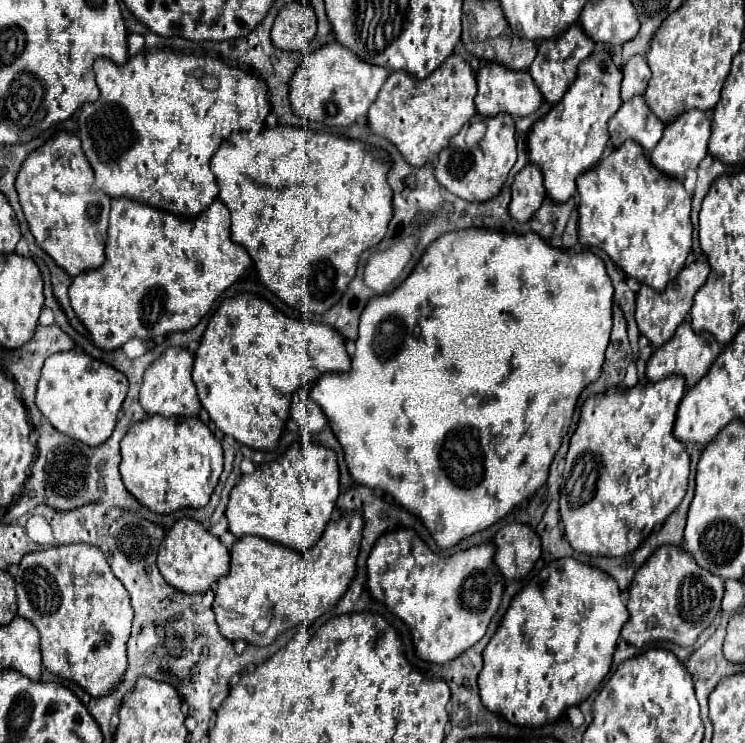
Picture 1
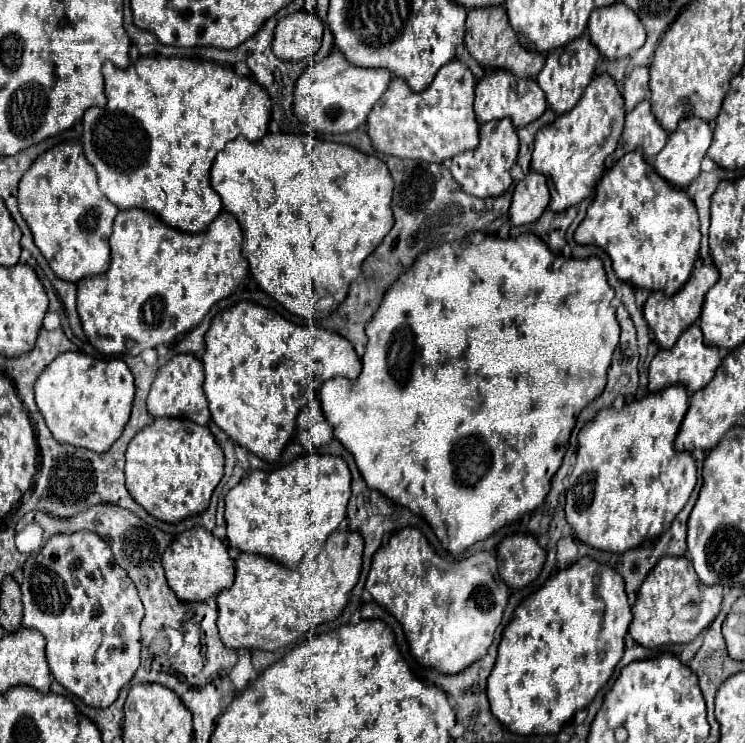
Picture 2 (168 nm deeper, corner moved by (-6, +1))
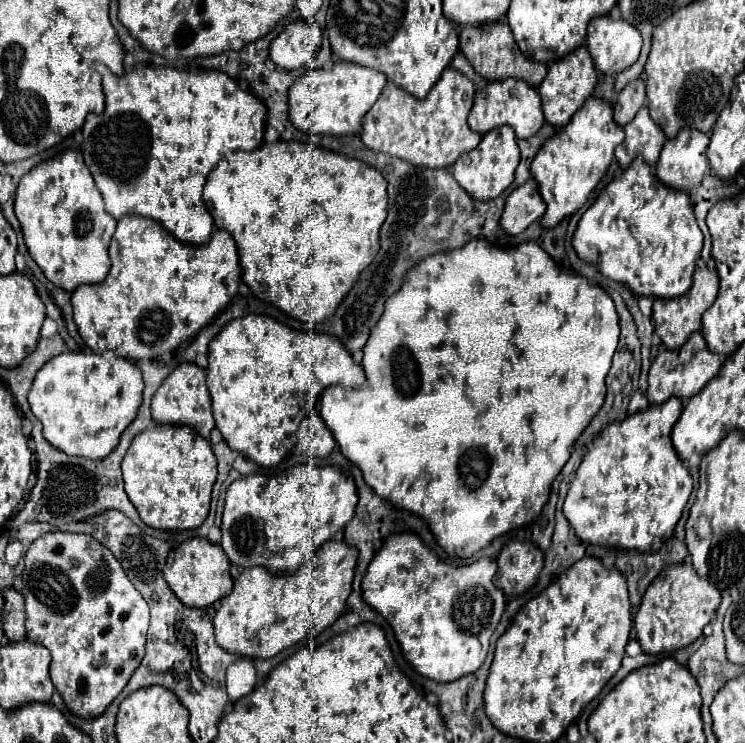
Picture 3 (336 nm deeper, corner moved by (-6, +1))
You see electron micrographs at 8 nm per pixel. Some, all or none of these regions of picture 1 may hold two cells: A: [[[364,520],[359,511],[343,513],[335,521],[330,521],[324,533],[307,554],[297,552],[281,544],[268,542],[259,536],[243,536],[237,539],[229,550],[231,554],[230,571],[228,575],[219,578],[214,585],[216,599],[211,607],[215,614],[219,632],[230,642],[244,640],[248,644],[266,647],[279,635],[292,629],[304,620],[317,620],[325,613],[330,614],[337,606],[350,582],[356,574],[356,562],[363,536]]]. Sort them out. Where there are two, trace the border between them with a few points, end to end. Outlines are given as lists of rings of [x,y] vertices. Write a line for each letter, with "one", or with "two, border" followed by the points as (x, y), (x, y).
A: one

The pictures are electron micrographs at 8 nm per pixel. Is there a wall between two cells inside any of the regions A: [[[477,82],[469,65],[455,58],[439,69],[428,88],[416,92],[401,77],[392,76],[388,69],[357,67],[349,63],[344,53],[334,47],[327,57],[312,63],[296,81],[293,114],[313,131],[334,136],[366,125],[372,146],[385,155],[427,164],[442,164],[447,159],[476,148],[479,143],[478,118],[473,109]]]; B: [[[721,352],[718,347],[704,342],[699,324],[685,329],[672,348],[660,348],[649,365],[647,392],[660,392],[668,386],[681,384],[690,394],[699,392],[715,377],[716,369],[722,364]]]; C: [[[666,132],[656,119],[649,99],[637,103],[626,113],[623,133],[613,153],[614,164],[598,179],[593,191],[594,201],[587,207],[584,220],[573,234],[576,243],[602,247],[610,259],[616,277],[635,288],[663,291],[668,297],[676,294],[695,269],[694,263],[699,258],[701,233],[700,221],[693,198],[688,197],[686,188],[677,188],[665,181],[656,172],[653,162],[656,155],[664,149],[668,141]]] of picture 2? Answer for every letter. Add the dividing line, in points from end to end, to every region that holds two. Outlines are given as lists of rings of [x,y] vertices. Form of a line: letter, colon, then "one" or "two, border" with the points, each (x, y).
A: two, border (393, 76), (367, 114), (366, 124)
B: one
C: two, border (615, 160), (634, 147), (639, 147), (643, 152), (644, 159), (652, 164)

